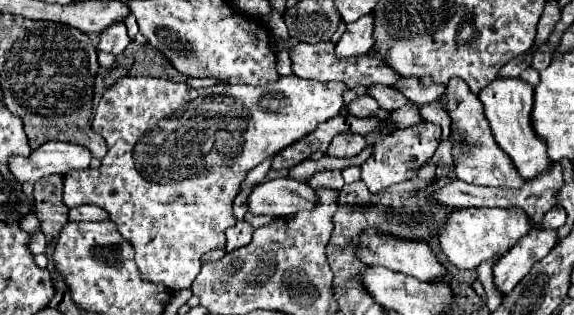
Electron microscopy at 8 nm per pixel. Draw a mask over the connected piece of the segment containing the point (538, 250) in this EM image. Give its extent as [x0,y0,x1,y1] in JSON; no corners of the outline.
[493,230,557,294]

